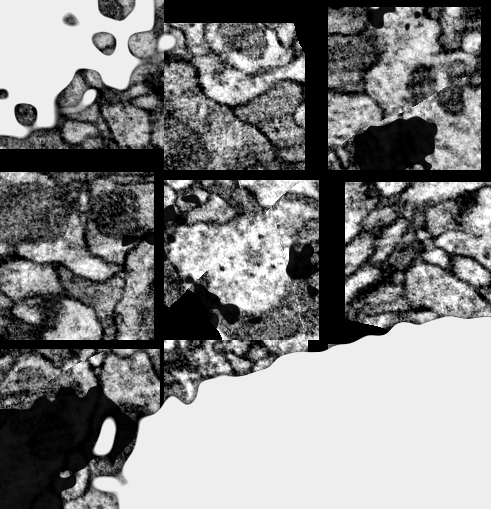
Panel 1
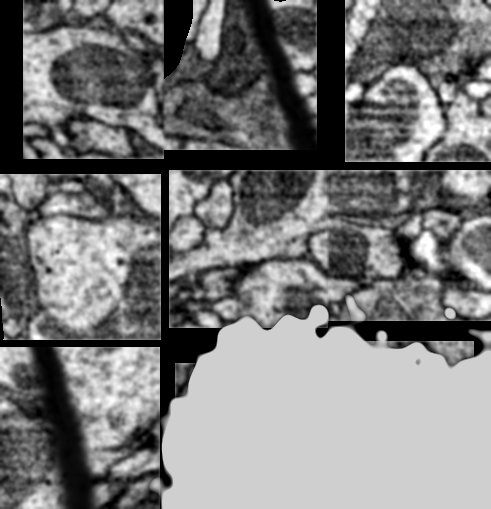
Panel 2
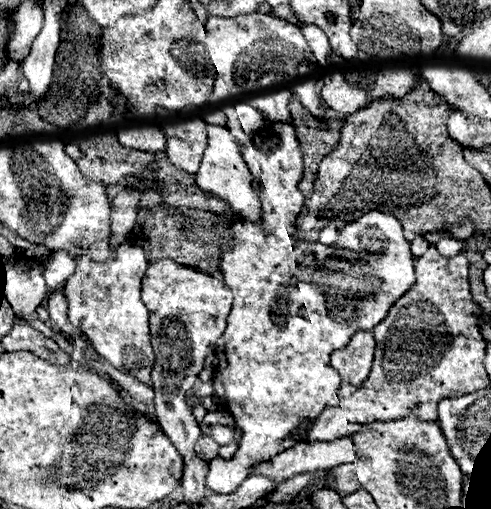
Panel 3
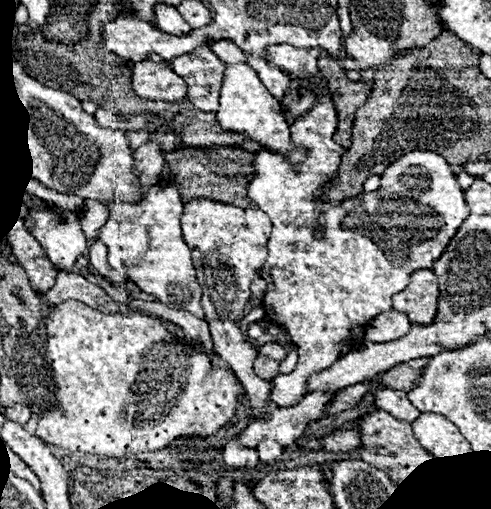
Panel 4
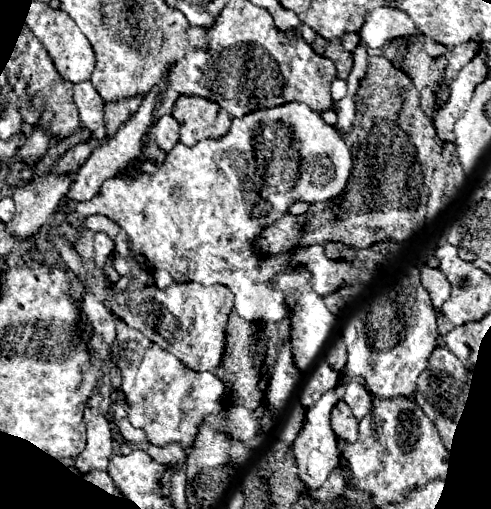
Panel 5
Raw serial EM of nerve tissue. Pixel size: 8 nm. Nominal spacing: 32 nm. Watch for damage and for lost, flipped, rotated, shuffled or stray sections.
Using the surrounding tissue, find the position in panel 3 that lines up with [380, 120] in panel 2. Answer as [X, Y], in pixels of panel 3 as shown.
[353, 266]

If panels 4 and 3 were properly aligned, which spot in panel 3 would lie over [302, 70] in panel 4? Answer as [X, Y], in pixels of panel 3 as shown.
[274, 110]

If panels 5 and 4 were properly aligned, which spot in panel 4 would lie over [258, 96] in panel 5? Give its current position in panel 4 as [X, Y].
[460, 249]

